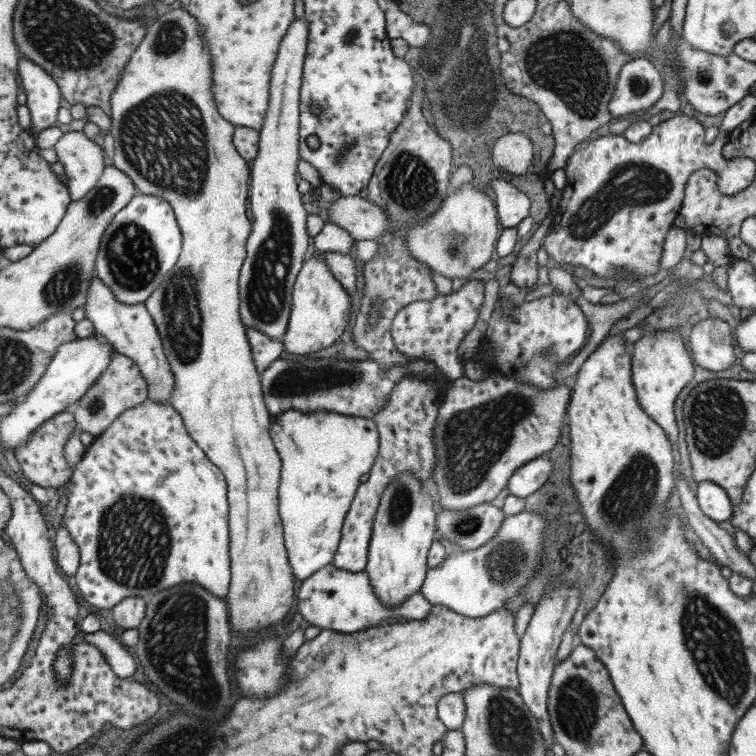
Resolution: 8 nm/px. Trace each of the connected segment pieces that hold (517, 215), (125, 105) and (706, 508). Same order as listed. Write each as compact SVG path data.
M494 179L490 186L499 224L504 229L517 226L528 215L529 198L509 181Z
M178 7L161 16L157 16L153 24L146 28L145 36L135 47L132 56L127 61L115 84L113 92L109 96L109 117L108 124L109 134L113 137L114 154L113 158L107 163L123 172L135 185L135 190L139 194L157 196L162 200L167 200L175 212L175 222L181 233L181 248L178 254L177 262L163 276L159 286L144 300L145 308L152 318L153 324L157 329L161 340L171 376L173 376L173 389L169 402L172 408L179 414L183 421L183 426L195 444L201 448L205 456L215 465L223 475L226 484L226 501L228 504L228 536L230 560L230 581L228 591L223 598L227 605L228 623L231 623L233 631L240 633L240 637L246 640L246 637L261 636L269 626L276 625L283 621L285 615L289 612L291 601L293 600L293 579L294 576L289 568L287 552L283 544L282 524L280 523L279 513L277 510L277 486L279 486L279 468L281 468L281 459L279 453L275 450L274 444L269 436L270 415L266 410L263 402L263 391L261 391L261 377L255 370L252 361L249 345L247 344L245 329L239 316L239 296L238 296L238 279L240 269L245 259L245 239L251 229L247 219L247 180L249 180L249 166L241 155L237 153L235 146L232 144L233 124L223 120L221 115L217 114L217 105L213 101L211 93L211 64L209 64L209 47L205 39L199 35L199 23L185 7Z
M709 481L697 482L696 485L695 496L699 510L713 522L728 520L733 506L723 488Z

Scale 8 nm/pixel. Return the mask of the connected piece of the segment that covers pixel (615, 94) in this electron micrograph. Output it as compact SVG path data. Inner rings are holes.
M645 56L631 59L618 70L618 77L607 103L611 116L627 116L651 108L661 96L661 78Z

